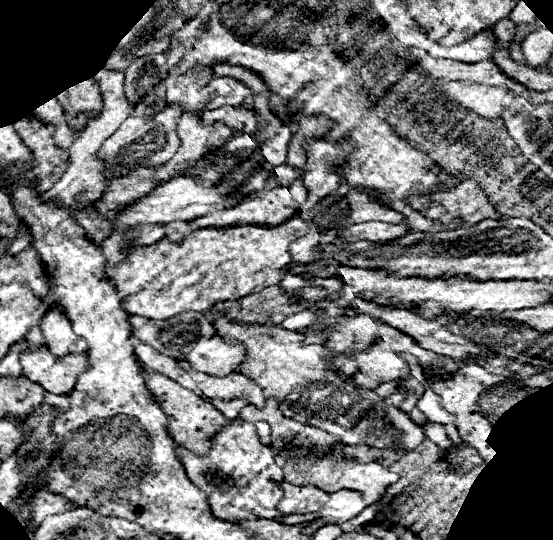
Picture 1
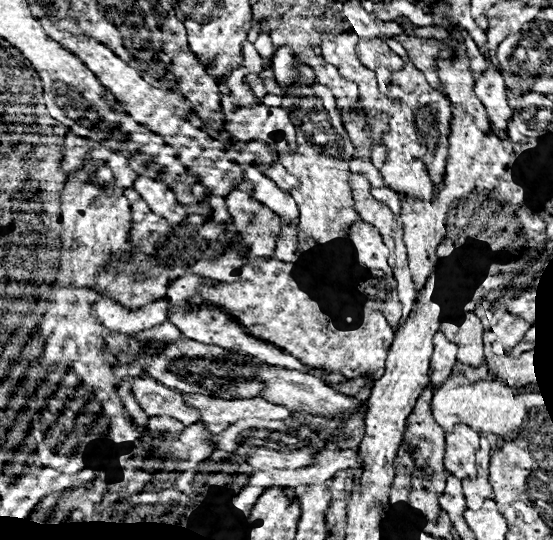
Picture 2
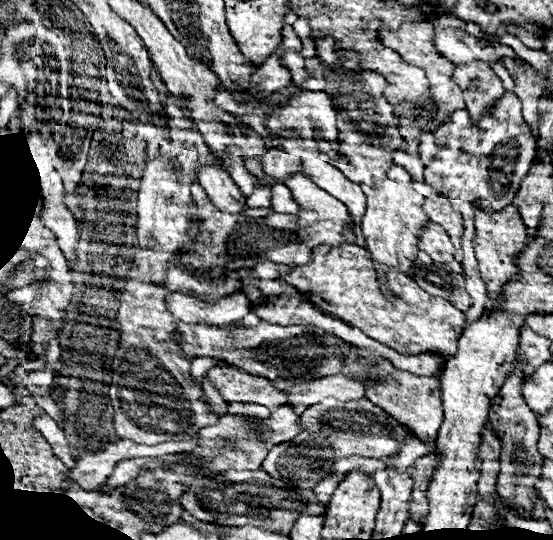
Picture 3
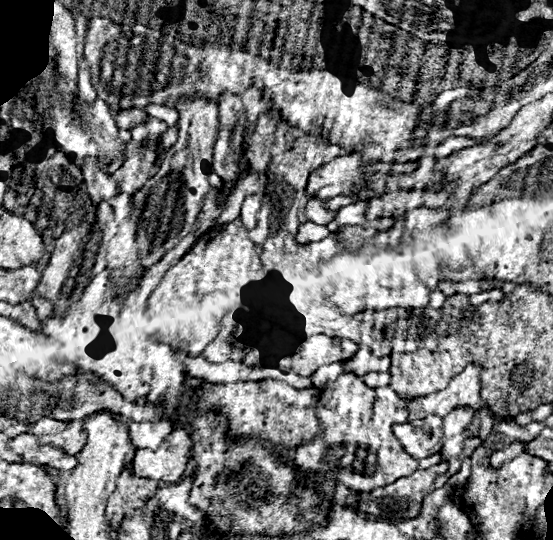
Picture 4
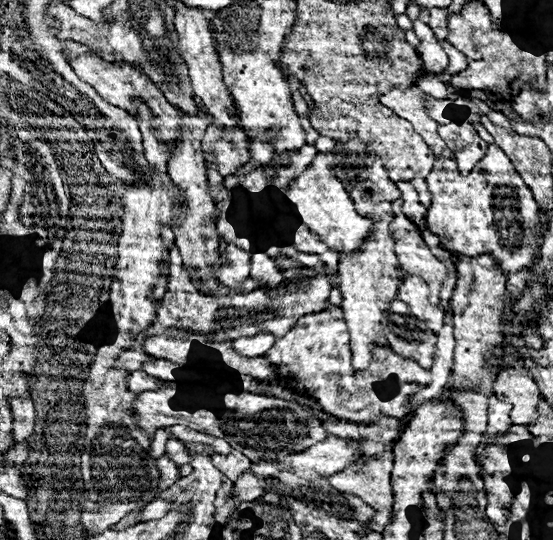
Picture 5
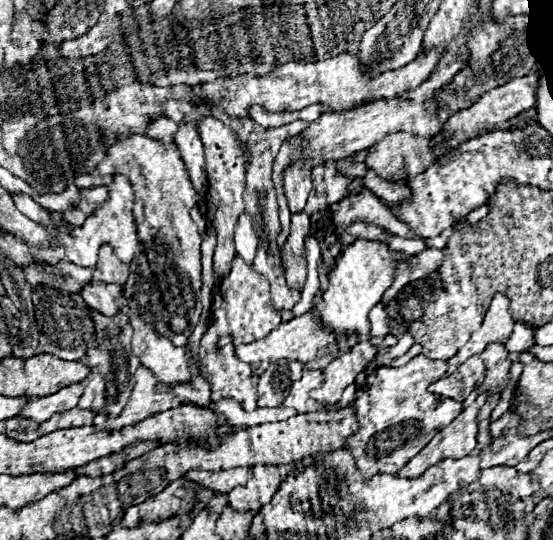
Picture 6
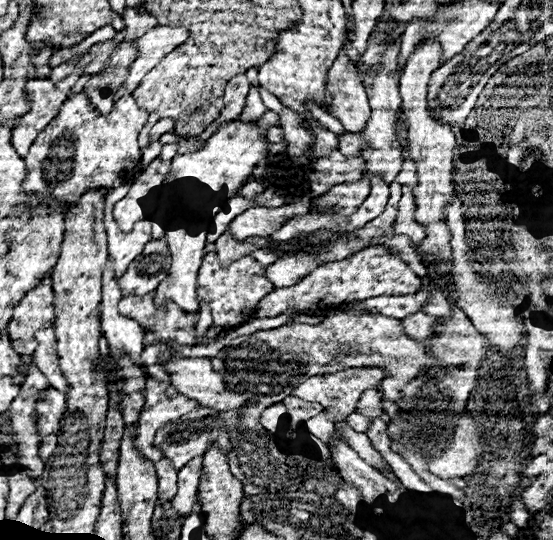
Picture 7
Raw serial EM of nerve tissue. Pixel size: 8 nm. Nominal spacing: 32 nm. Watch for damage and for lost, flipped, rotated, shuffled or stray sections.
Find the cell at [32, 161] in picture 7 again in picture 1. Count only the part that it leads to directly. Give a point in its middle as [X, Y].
[240, 477]

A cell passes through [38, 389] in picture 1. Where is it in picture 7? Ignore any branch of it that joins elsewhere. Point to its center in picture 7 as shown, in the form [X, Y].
[0, 358]

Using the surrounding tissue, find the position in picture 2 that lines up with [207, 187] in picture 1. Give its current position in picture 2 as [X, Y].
[251, 380]

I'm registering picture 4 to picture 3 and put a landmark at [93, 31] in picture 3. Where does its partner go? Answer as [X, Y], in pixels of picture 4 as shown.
[504, 81]

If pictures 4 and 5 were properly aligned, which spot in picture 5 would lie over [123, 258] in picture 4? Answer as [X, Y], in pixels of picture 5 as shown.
[313, 459]

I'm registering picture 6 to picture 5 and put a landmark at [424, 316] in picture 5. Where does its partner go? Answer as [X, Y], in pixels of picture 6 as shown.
[296, 391]

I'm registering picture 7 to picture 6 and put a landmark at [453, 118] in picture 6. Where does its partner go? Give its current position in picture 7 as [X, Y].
[364, 50]

